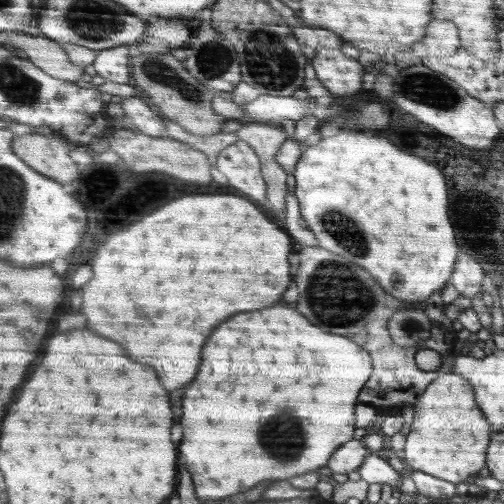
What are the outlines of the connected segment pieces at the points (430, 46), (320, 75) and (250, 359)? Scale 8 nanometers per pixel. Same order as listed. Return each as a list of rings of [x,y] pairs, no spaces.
[[[432,20],[428,34],[420,39],[420,52],[428,54],[428,57],[448,57],[454,55],[460,45],[458,28],[452,21]]]
[[[317,48],[316,55],[312,59],[312,66],[316,72],[316,76],[322,86],[327,88],[332,96],[342,96],[342,94],[356,94],[360,90],[362,84],[362,66],[358,62],[354,62],[354,58],[342,53],[340,49]]]
[[[276,304],[268,310],[246,312],[244,316],[232,316],[232,320],[228,320],[228,324],[222,324],[216,330],[216,336],[212,336],[212,340],[208,342],[208,348],[204,348],[204,368],[200,370],[200,376],[192,382],[192,386],[186,394],[186,400],[184,400],[186,438],[182,442],[181,450],[188,460],[190,472],[196,472],[194,476],[196,476],[196,486],[198,486],[200,498],[202,500],[214,500],[214,498],[226,498],[226,496],[238,494],[242,490],[248,490],[262,480],[270,480],[270,478],[272,480],[286,480],[286,478],[292,478],[296,474],[303,475],[308,470],[316,471],[318,468],[326,466],[340,446],[352,440],[356,398],[358,398],[358,392],[362,390],[370,378],[372,360],[370,360],[370,354],[367,350],[362,350],[346,336],[322,332],[320,328],[310,324],[308,318],[302,316],[300,312],[296,312],[294,308],[290,308],[286,304]]]

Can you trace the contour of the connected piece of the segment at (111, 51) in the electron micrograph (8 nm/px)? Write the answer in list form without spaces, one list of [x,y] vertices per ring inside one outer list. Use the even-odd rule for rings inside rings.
[[[119,46],[100,51],[96,62],[93,64],[95,70],[107,81],[120,84],[131,84],[133,79],[130,69],[130,57],[133,48],[130,46]]]

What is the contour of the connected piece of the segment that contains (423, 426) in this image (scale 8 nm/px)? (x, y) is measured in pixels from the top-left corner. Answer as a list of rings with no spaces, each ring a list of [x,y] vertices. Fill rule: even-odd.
[[[453,371],[439,375],[414,404],[412,428],[406,435],[403,452],[408,470],[420,470],[458,484],[482,470],[484,456],[491,442],[491,423],[476,406],[471,382]]]

